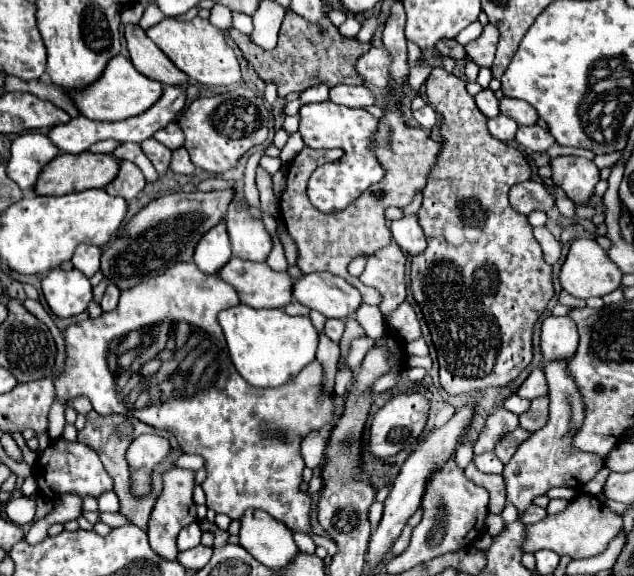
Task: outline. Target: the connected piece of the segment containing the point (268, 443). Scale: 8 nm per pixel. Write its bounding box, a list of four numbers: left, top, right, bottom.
[48,263,334,535]

